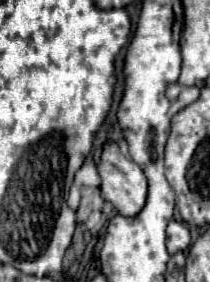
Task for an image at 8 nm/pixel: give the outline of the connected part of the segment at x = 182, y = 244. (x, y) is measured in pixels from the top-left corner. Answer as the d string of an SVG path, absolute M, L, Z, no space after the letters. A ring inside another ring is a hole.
M171 221L167 225L167 243L165 243L169 255L173 255L177 251L185 251L189 247L189 243L191 243L189 229L179 221Z

